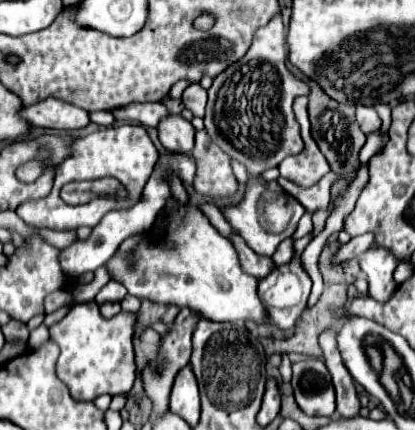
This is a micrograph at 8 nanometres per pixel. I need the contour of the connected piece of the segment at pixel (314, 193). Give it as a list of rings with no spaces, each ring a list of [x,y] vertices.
[[[329,171],[317,185],[313,187],[297,187],[295,183],[279,177],[277,183],[283,187],[285,193],[289,193],[291,197],[295,197],[307,211],[317,211],[317,209],[325,209],[325,205],[329,205],[331,201],[331,187],[339,181],[339,173]]]

